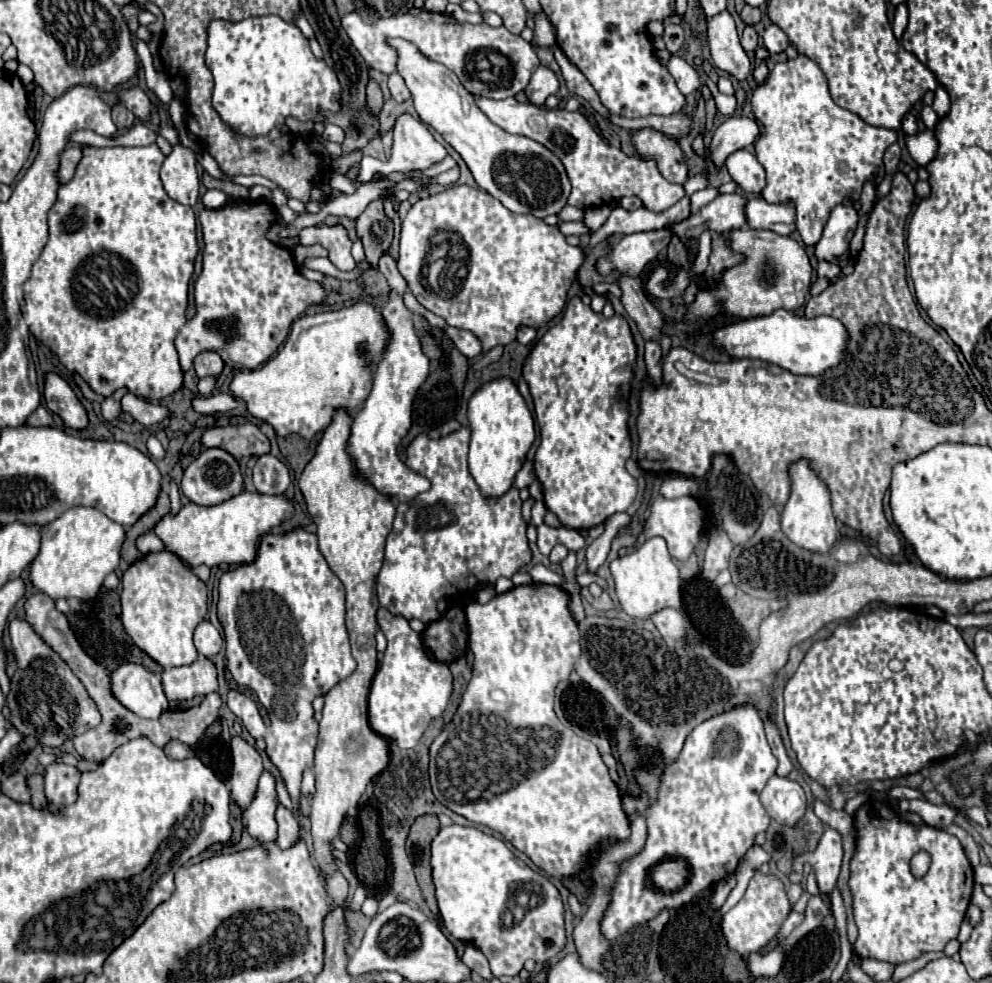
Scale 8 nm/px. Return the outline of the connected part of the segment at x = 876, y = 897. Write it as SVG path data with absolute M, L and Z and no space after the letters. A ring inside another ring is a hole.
M869 799L857 809L853 819L857 825L857 849L851 859L849 889L853 897L853 917L859 931L853 945L855 955L859 959L869 957L899 965L911 959L919 959L927 951L943 951L943 947L959 935L959 925L967 913L975 885L973 867L959 839L943 829L903 821L889 801ZM919 851L927 851L931 855L929 873L921 881L917 881L909 869L909 859Z

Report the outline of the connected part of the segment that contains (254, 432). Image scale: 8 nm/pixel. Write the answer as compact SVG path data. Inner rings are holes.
M245 423L239 427L213 427L207 429L203 439L203 447L219 447L229 451L235 459L247 455L265 455L269 453L269 439L259 431L257 425Z

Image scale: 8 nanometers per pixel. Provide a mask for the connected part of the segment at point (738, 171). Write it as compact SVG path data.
M739 149L725 161L729 175L745 193L761 193L765 187L765 171L753 153Z

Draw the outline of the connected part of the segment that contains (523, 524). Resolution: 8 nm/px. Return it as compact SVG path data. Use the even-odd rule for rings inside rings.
M461 427L441 439L431 439L419 433L407 447L405 465L415 473L431 481L431 489L419 493L411 501L397 503L397 515L393 529L387 537L385 561L377 577L377 599L379 605L389 609L393 615L405 619L421 619L423 623L433 623L441 619L437 609L439 599L451 599L461 593L473 593L481 585L495 585L499 577L511 579L521 567L531 563L531 549L527 541L527 521L521 515L519 489L513 485L507 495L496 499L486 499L479 491L479 485L467 467L467 447L469 447L469 427Z

